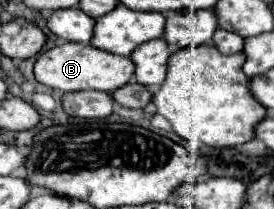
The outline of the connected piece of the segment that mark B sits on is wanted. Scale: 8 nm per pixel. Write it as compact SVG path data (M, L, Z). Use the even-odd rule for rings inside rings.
M64 42L46 50L34 64L34 78L54 90L74 92L74 90L102 90L114 92L116 88L128 84L134 78L134 64L126 56L116 56L104 50L98 50L90 44Z

